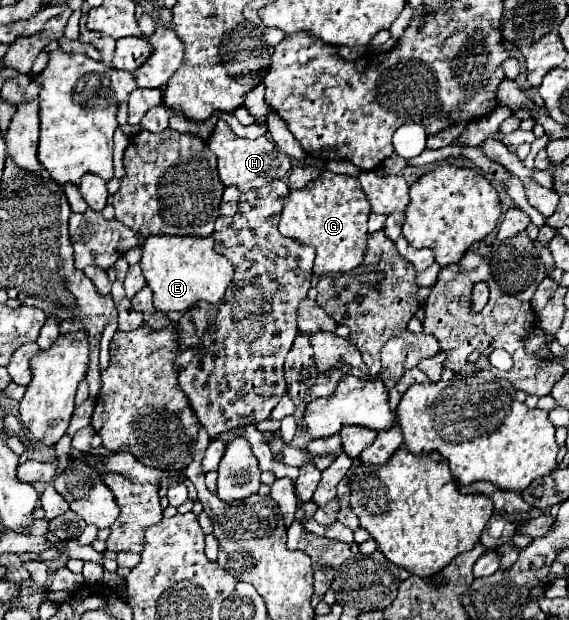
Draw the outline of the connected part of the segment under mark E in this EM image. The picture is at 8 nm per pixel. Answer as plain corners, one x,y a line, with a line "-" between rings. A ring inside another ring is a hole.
150,235
144,243
144,255
140,267
144,271
146,285
154,293
156,311
188,311
198,301
218,303
224,297
226,287
232,281
232,263
214,251
212,237
170,237

